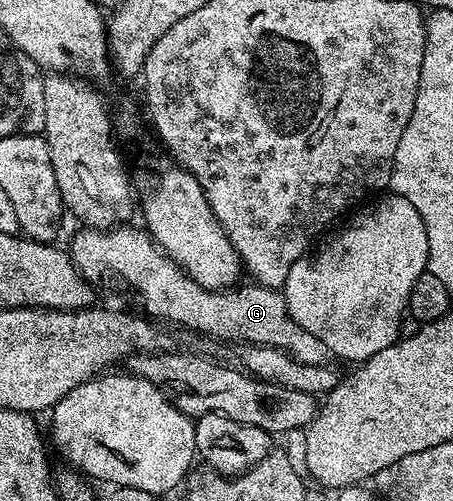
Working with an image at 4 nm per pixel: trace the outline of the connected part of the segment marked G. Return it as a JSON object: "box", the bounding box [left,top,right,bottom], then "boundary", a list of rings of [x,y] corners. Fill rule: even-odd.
{"box":[70,224,330,365],"boundary":[[[125,224],[110,230],[80,228],[73,236],[72,246],[70,245],[72,263],[87,282],[99,284],[103,278],[117,278],[140,297],[139,309],[145,315],[178,322],[200,334],[221,338],[224,342],[278,348],[302,364],[329,365],[330,355],[326,344],[322,344],[318,336],[306,332],[302,324],[288,315],[286,300],[280,290],[271,290],[269,286],[259,284],[240,284],[227,290],[202,288],[202,284],[198,284],[164,255],[147,230],[135,230],[134,227],[135,225]]]}

